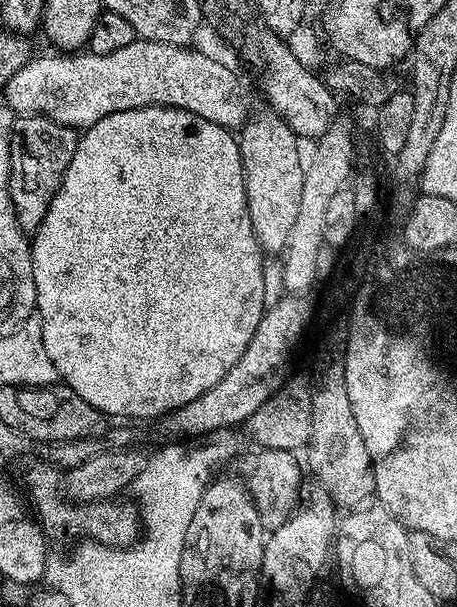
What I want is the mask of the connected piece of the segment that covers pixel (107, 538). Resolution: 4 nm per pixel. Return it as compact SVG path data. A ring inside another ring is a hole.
M42 461L42 463L35 464L25 475L25 487L29 490L30 501L33 502L34 508L32 507L32 510L39 520L40 526L50 536L61 535L64 533L65 527L70 526L69 531L73 535L82 531L85 537L88 537L92 542L107 543L115 547L132 544L138 538L143 527L143 520L136 502L130 501L128 498L125 500L125 497L114 497L84 505L60 503L57 500L57 487L59 491L59 475L57 479L57 474L59 471L54 464ZM68 505L73 507L68 507Z

